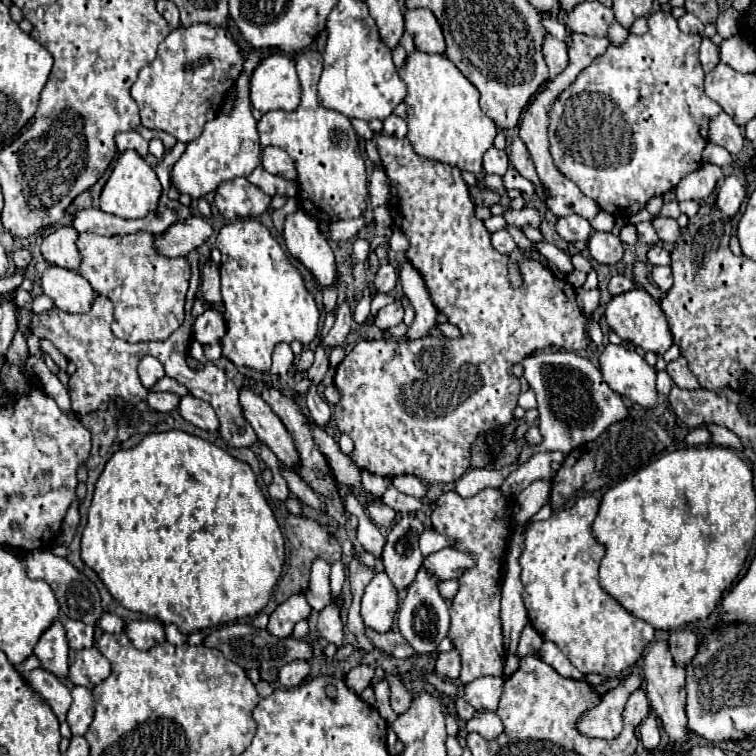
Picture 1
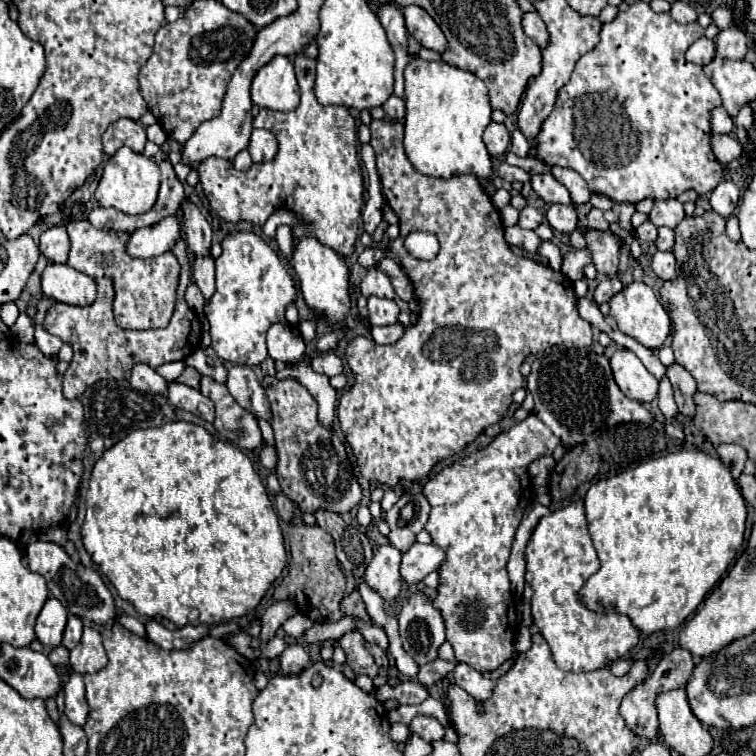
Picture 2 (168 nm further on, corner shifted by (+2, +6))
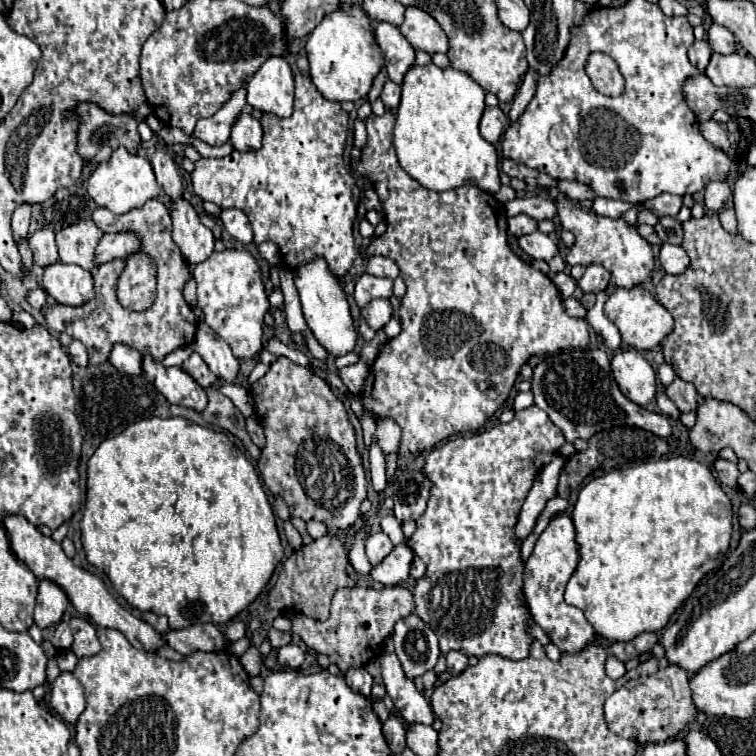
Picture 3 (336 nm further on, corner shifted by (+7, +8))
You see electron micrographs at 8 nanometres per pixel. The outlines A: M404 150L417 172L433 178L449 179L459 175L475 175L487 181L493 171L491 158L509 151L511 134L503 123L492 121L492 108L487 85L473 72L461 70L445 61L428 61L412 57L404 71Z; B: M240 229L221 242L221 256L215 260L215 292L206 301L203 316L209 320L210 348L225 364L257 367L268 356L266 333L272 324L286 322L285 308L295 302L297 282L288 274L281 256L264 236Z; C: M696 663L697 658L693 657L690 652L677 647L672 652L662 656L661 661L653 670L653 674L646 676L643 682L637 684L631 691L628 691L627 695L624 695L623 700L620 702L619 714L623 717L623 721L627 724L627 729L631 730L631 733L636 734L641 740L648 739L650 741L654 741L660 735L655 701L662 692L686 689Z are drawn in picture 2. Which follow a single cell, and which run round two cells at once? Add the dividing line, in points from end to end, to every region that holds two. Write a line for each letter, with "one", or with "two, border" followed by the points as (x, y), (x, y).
A: two, border (491, 120), (484, 128), (481, 136), (482, 142), (491, 157)
B: one
C: one

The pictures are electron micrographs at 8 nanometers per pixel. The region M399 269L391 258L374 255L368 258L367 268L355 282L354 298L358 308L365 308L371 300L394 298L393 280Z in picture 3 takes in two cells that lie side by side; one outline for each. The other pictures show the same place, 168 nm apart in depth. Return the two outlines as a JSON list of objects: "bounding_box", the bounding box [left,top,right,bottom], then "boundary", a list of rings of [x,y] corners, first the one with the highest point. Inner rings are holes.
[{"bounding_box":[365,255,399,281],"boundary":[[[374,255],[368,258],[365,273],[372,274],[372,276],[390,278],[392,281],[399,277],[399,269],[396,262],[381,255]]]},{"bounding_box":[354,273,394,308],"boundary":[[[364,273],[355,282],[354,298],[358,308],[365,308],[371,300],[394,298],[393,281],[390,278]]]}]

